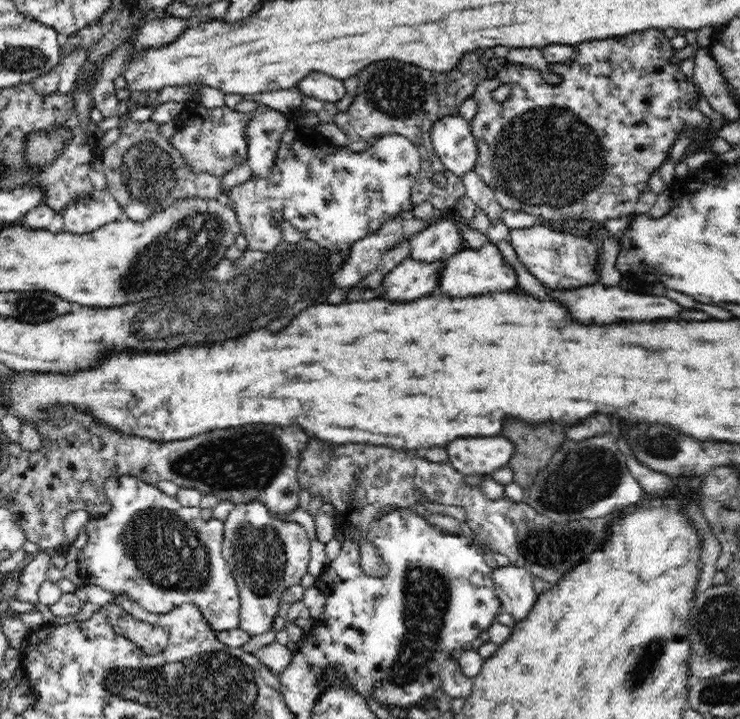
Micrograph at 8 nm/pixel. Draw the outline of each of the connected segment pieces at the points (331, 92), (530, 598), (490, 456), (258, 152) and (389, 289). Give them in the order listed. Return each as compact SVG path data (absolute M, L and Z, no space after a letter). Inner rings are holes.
M311 73L298 83L296 88L305 96L333 103L338 102L347 93L342 80L323 73Z
M507 565L493 570L494 584L496 585L498 599L500 599L502 611L510 614L517 622L525 622L537 603L538 595L534 591L533 577L525 568Z
M482 436L462 437L454 440L448 447L449 464L463 476L474 474L489 476L490 472L506 467L514 456L516 447L508 437Z
M260 105L254 108L252 120L246 122L248 126L245 132L249 138L249 159L246 162L255 176L266 178L268 174L272 174L276 152L287 132L288 116Z
M414 259L402 261L385 277L382 299L391 301L411 301L423 296L435 294L441 282L444 261L433 263Z

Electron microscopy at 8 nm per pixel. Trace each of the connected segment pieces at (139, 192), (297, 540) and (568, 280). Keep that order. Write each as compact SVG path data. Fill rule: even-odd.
M153 120L128 122L121 128L118 140L102 149L103 177L107 188L130 220L143 221L168 208L174 201L198 197L195 194L197 175L183 164L183 156L158 133L160 124Z
M261 500L236 505L224 521L222 553L239 588L239 629L253 636L272 628L282 592L308 574L310 538L298 522L272 518Z
M542 224L523 229L510 229L508 240L529 272L554 291L574 291L580 287L600 283L601 273L596 272L594 268L600 262L601 249L594 240L555 231L550 229L550 226Z

